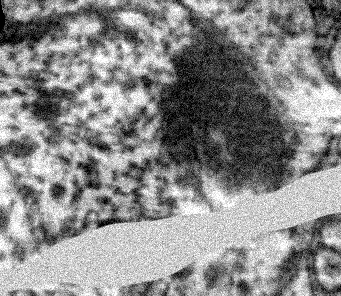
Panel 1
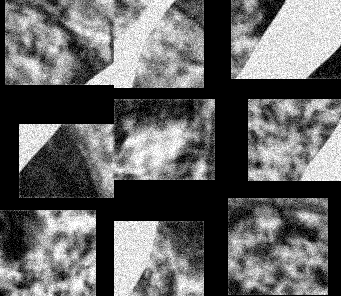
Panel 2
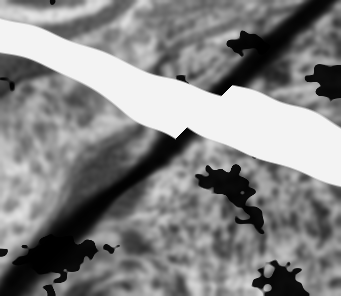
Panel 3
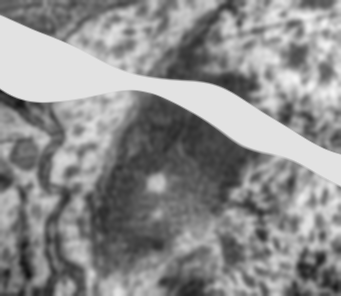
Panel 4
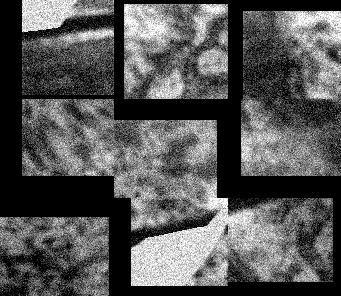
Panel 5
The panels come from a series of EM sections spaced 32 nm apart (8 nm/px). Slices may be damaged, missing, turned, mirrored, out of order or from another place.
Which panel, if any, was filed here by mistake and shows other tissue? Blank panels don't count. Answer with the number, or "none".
none

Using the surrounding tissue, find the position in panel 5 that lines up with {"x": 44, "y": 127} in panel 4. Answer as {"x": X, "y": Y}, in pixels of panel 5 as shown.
{"x": 313, "y": 230}

